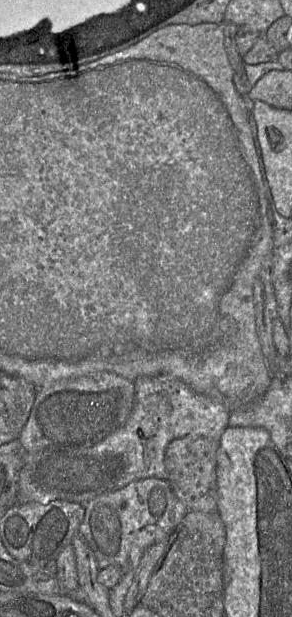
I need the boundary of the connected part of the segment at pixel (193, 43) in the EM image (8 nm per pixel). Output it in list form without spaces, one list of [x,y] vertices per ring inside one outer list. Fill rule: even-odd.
[[[221,24],[175,25],[158,30],[135,45],[99,60],[79,66],[73,70],[56,71],[36,76],[20,76],[18,82],[39,83],[75,77],[78,74],[94,69],[104,69],[114,64],[129,60],[144,60],[157,65],[175,66],[203,80],[219,97],[226,108],[233,125],[238,147],[250,168],[257,187],[258,194],[264,191],[260,164],[256,154],[255,142],[250,126],[250,113],[244,98],[237,92],[233,77],[234,69],[229,61],[225,45],[224,31]]]

